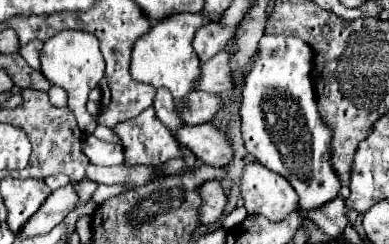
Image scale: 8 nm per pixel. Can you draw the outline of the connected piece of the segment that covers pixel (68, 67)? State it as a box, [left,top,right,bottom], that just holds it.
[40,29,104,133]

